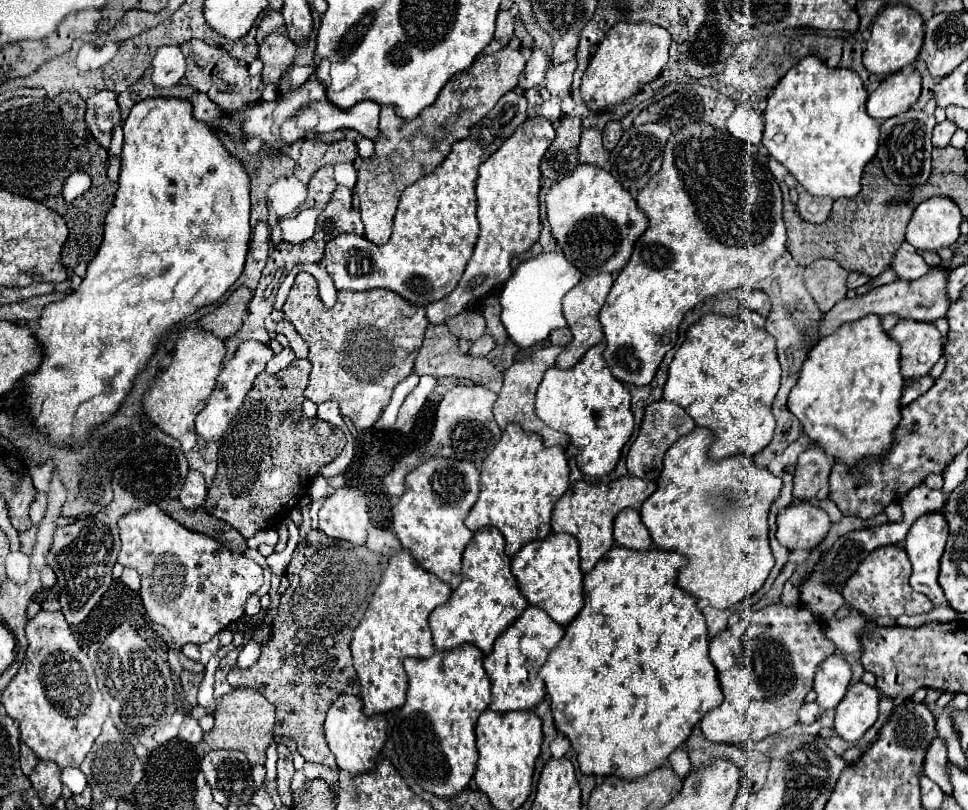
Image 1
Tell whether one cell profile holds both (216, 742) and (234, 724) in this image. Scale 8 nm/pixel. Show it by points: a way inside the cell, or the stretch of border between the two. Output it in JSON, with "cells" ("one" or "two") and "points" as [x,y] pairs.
{"cells":"one","points":[[225,734]]}

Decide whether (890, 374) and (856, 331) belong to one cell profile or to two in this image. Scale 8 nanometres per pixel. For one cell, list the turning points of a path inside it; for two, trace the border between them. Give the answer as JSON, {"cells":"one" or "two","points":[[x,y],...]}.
{"cells":"one","points":[[888,369]]}

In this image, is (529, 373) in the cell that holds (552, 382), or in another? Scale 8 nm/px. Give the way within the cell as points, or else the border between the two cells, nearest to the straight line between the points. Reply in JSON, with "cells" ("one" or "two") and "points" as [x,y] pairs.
{"cells":"two","points":[[555,366],[545,372],[543,380],[541,380],[537,388],[535,414],[549,428],[564,432],[570,438],[570,443]]}

